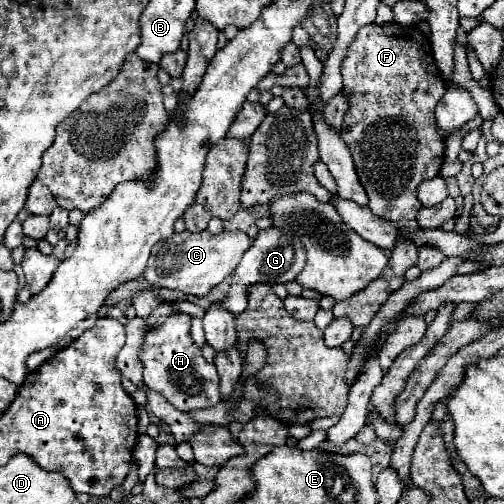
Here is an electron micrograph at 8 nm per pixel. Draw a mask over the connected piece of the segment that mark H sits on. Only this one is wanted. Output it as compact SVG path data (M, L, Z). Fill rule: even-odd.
M176 313L162 327L150 329L146 333L140 359L144 363L144 383L148 385L148 389L158 391L176 409L206 409L222 401L216 365L208 363L202 357L200 347L192 340L191 319L188 314Z

